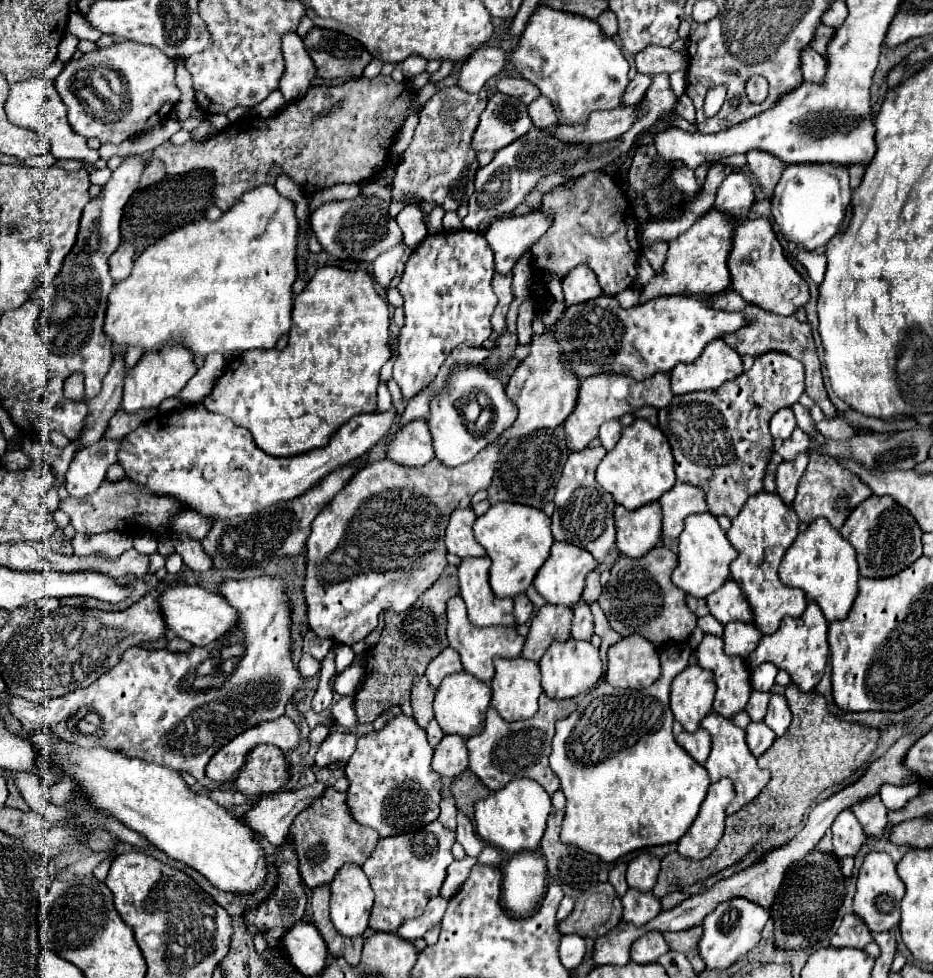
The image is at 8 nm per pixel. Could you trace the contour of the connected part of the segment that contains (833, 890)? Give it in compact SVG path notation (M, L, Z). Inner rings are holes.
M818 850L810 852L804 862L792 866L784 878L784 884L778 892L774 906L770 908L774 918L774 944L780 950L816 950L828 946L830 932L836 932L838 908L844 900L844 876L840 872L838 858L832 854L820 854Z

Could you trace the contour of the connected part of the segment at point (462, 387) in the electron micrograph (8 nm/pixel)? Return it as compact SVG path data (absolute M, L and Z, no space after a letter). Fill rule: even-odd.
M462 362L462 364L454 364L448 378L446 378L446 388L434 396L434 400L430 400L430 412L426 416L428 428L430 428L430 436L432 436L432 446L434 446L434 454L436 460L440 460L442 464L448 466L458 466L464 462L470 462L480 450L484 450L488 444L496 442L516 420L516 408L514 402L506 396L506 386L498 380L496 372L480 366L480 364L470 364L470 362ZM478 394L484 394L490 402L490 408L494 410L494 420L490 424L490 430L482 436L472 436L468 431L460 410L470 402L476 400Z

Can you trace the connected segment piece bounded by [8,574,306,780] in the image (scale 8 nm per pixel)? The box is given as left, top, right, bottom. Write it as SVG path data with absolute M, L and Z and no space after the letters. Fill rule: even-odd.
M260 576L260 578L242 578L242 580L236 580L236 578L228 578L228 580L222 580L218 582L218 594L222 598L228 600L228 604L238 612L238 630L230 632L230 636L224 636L222 640L214 640L214 644L208 644L206 648L198 648L194 646L192 650L188 652L170 652L166 648L162 650L148 650L148 648L140 648L140 646L134 646L130 650L126 650L120 658L120 664L116 664L112 670L108 670L106 674L102 674L96 682L92 682L88 688L78 688L70 694L64 694L64 696L58 696L58 698L50 698L46 702L30 702L30 700L24 700L24 698L16 698L12 696L8 700L8 706L10 706L10 712L14 718L18 718L22 722L22 728L24 732L32 732L32 730L38 730L40 726L48 726L54 730L56 736L60 736L62 740L68 740L68 742L74 742L78 746L84 746L84 748L90 748L90 746L106 746L106 748L116 748L120 752L124 752L126 756L138 756L146 762L154 762L154 764L162 764L162 766L168 766L168 768L174 768L174 770L182 770L182 772L188 772L192 774L196 780L202 780L204 778L204 768L206 764L210 762L210 758L224 746L228 744L234 736L246 732L246 728L252 728L252 726L258 726L260 722L266 722L266 720L276 720L284 714L284 708L286 704L294 698L294 694L298 690L302 690L306 686L306 678L300 676L298 668L294 666L292 662L292 636L290 636L290 618L292 618L292 606L290 606L290 592L288 592L288 584L282 576ZM210 660L214 672L212 674L200 674L200 666L202 662ZM86 714L98 714L100 716L100 732L82 732L78 724L84 724L84 718Z

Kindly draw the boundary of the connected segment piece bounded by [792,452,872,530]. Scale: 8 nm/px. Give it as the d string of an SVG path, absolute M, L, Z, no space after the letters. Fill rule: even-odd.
M810 452L810 462L802 480L798 482L798 494L794 498L792 508L804 524L810 524L816 518L826 518L836 530L840 530L846 518L852 514L852 510L870 496L870 488L864 482L860 482L856 474L848 472L836 460L822 456L820 452Z

